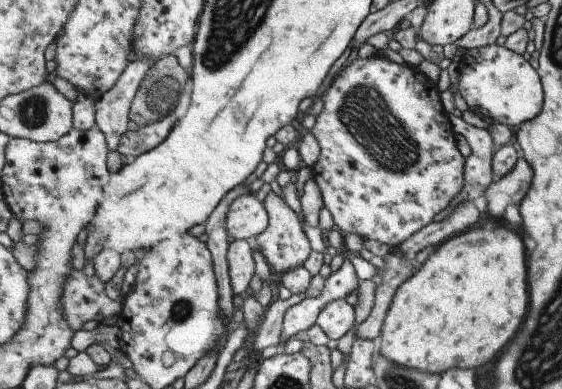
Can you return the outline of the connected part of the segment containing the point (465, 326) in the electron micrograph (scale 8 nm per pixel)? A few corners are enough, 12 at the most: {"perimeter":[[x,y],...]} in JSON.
{"perimeter":[[443,241],[397,289],[380,353],[477,368],[519,330],[525,246]]}

